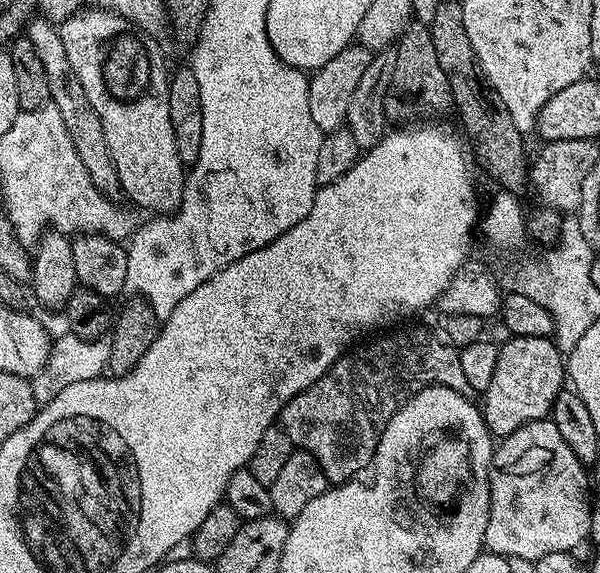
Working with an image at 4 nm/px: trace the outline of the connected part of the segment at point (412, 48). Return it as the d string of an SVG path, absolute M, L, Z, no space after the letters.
M409 23L402 31L394 48L397 59L393 77L385 95L385 115L396 123L412 123L417 119L440 119L444 112L453 108L450 83L439 67L439 55L434 49L434 39L427 24Z

